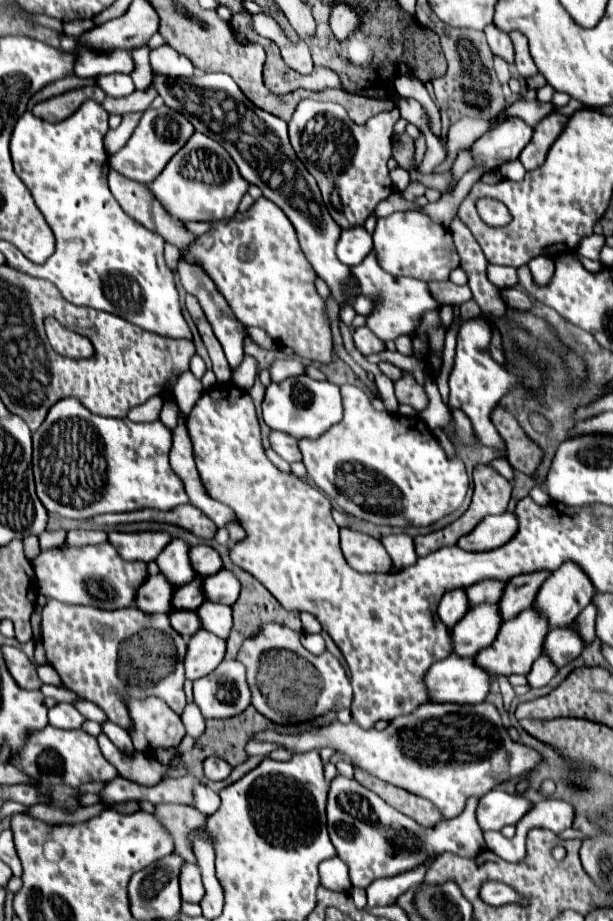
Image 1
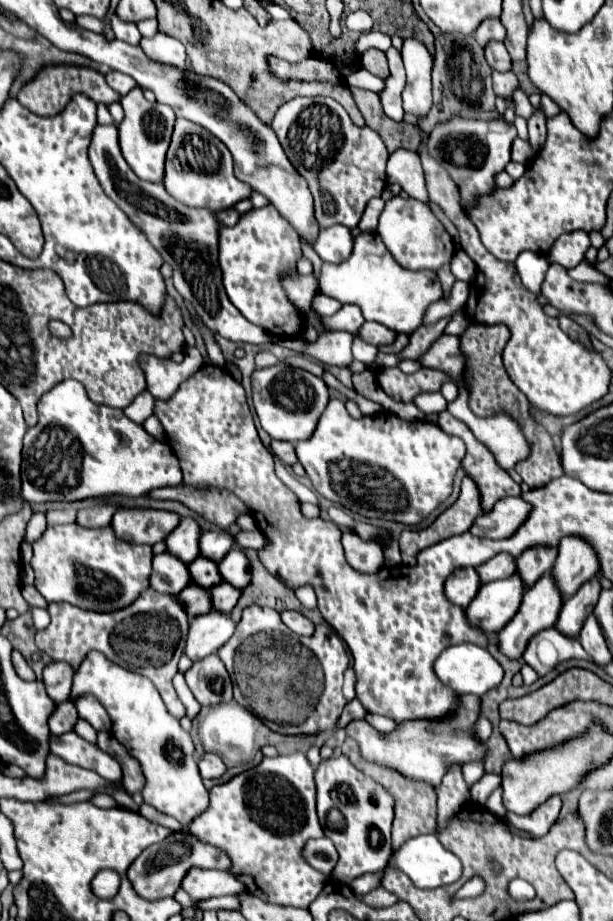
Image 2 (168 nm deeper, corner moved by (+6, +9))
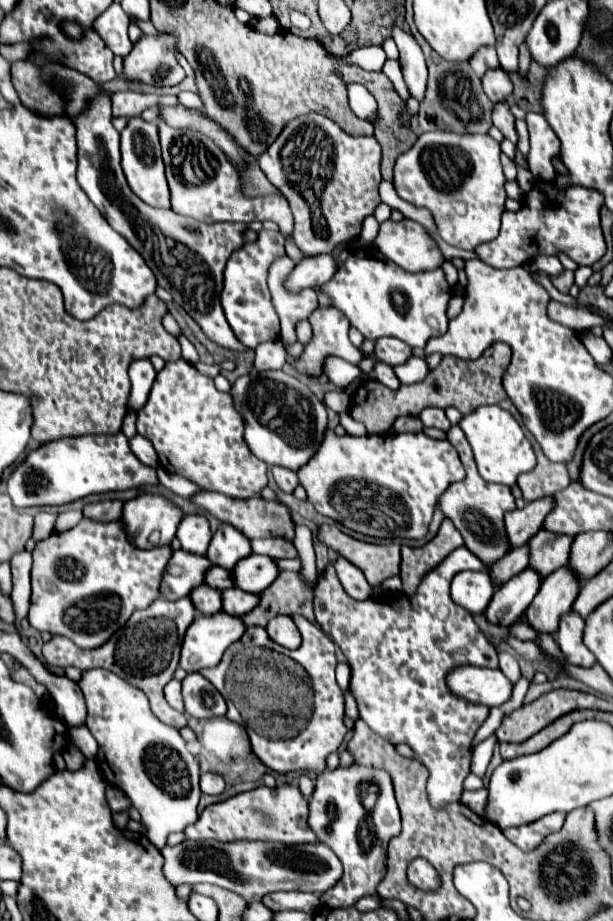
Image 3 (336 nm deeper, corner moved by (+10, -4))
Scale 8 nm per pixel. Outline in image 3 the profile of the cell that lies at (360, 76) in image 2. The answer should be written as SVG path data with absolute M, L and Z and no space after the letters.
M394 25L394 29L392 29L392 37L400 51L400 65L402 65L402 73L408 83L410 95L416 97L418 101L422 101L424 91L426 91L426 77L428 77L424 53L422 53L420 45L416 43L416 39L410 33L406 33L404 29L400 29L398 25Z

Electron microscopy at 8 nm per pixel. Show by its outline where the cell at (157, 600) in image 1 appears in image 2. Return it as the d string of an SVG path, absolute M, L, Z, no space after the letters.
M158 554L152 560L152 574L150 574L150 588L162 594L178 594L182 588L190 584L188 568L182 560L170 554Z

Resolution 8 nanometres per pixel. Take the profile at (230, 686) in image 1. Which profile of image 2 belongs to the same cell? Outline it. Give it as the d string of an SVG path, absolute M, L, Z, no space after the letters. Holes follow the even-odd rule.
M216 654L198 660L186 672L186 684L202 706L214 706L232 700L232 680ZM200 662L200 668L198 668Z

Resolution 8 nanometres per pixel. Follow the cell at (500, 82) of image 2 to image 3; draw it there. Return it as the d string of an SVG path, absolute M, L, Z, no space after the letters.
M500 103L500 105L494 105L494 113L492 113L492 121L494 121L494 127L500 129L500 133L510 139L514 145L518 143L518 133L516 133L516 127L514 127L514 117L508 109L508 103Z

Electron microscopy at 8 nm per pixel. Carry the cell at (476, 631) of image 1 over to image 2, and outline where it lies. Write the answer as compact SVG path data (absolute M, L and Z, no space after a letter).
M518 574L480 586L476 598L466 608L466 618L482 632L498 632L518 612L524 596L524 584Z

